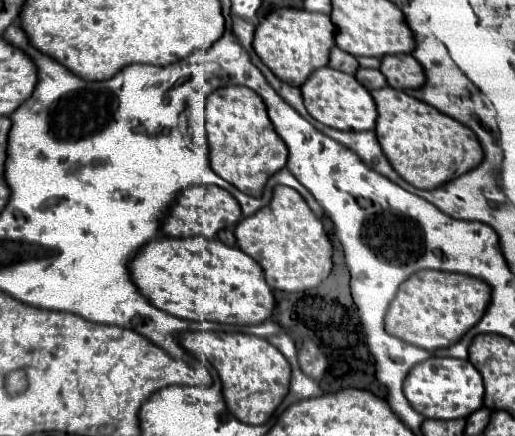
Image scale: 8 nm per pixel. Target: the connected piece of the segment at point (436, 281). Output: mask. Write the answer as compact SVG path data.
M419 271L413 273L391 301L385 329L387 333L413 343L427 351L437 351L457 343L471 327L475 327L491 299L491 287L475 277L447 273L447 271Z

